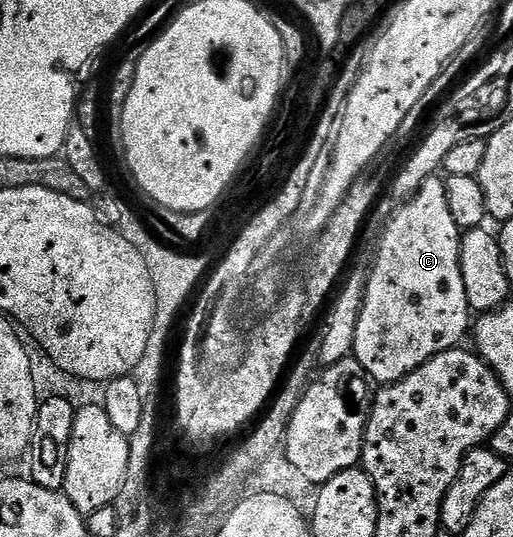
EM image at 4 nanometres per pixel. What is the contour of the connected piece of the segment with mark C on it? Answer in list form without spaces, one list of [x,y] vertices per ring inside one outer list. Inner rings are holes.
[[[439,177],[425,180],[419,192],[412,199],[407,200],[394,215],[386,220],[386,223],[387,228],[384,229],[383,236],[379,239],[379,248],[375,251],[375,264],[369,267],[367,292],[365,293],[365,301],[361,309],[361,317],[357,321],[357,333],[355,334],[355,345],[353,348],[353,357],[365,369],[368,380],[375,382],[376,379],[376,384],[379,385],[401,381],[409,373],[413,373],[413,369],[425,365],[425,361],[429,361],[437,353],[452,351],[455,347],[460,346],[464,342],[462,339],[466,335],[468,338],[469,328],[473,323],[473,312],[465,297],[465,281],[461,277],[461,261],[459,260],[461,229],[457,225],[457,221],[453,221],[453,213],[449,213],[449,197],[445,197],[444,180]]]

